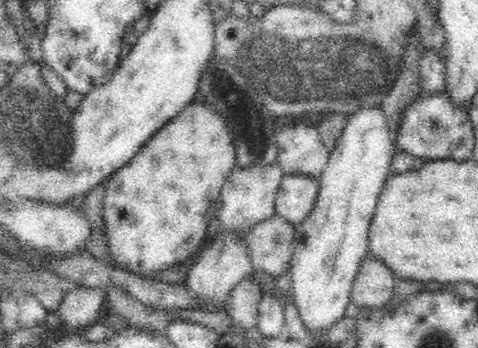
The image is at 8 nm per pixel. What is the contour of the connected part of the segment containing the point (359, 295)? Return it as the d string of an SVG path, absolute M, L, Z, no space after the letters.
M366 258L352 284L352 304L358 308L382 308L394 296L394 278L382 264Z

